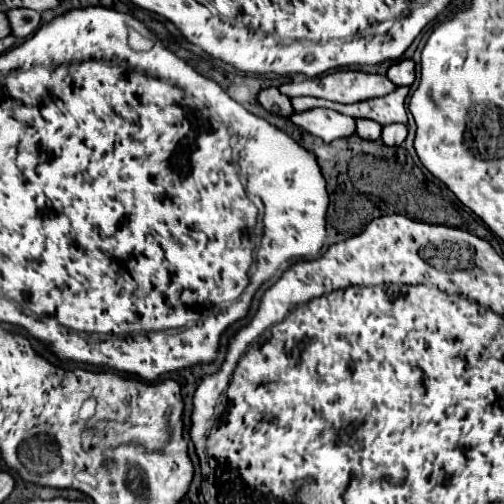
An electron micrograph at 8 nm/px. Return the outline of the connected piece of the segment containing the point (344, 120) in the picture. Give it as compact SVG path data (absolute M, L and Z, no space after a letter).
M325 108L293 112L291 122L301 126L303 130L311 132L313 136L323 138L325 142L331 142L339 136L355 134L355 120L351 120L351 116L339 114L335 110L325 110Z

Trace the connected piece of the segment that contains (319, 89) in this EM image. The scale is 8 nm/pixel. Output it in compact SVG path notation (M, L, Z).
M339 70L323 78L307 78L301 82L285 82L279 92L285 96L317 96L335 102L355 102L391 92L395 84L383 74L367 74L361 70Z

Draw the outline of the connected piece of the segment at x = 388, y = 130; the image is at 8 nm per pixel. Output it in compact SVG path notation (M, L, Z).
M387 124L387 126L383 126L381 140L387 146L401 146L405 138L407 138L407 126L405 124Z

